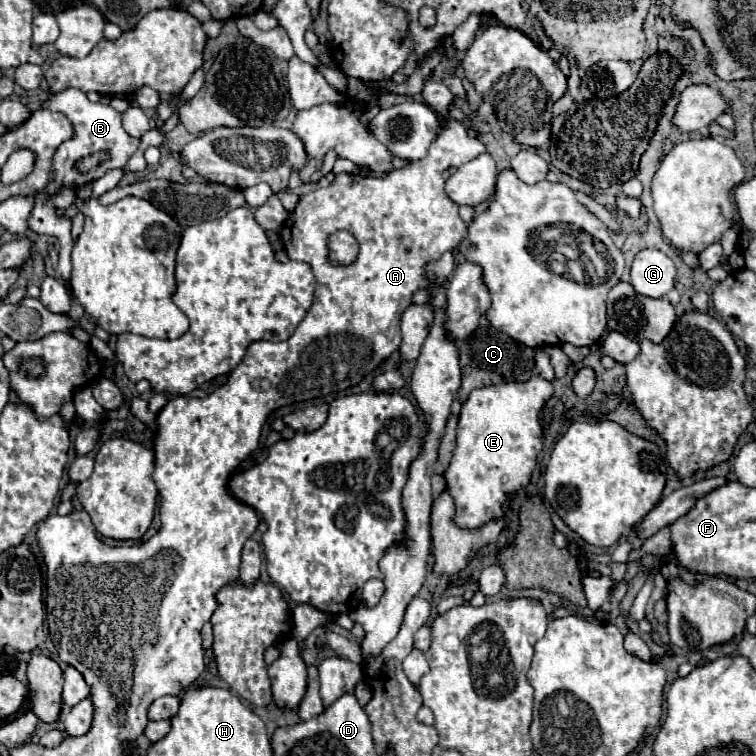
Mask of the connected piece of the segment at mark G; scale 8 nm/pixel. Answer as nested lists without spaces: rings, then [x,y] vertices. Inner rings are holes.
[[[642,249],[632,263],[630,283],[646,297],[666,297],[676,283],[674,261],[658,249]]]

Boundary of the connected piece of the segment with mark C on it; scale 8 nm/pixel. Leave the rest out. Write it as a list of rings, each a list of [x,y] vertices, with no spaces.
[[[478,327],[464,343],[460,343],[460,367],[462,367],[462,387],[458,399],[466,401],[472,389],[496,385],[504,381],[528,381],[534,373],[534,349],[516,343],[512,337],[492,329]]]

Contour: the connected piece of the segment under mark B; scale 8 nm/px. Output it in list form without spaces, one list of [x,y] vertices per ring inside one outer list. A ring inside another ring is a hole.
[[[68,89],[68,91],[62,91],[58,95],[54,95],[50,101],[44,103],[46,109],[52,109],[52,111],[60,111],[64,113],[72,125],[74,125],[74,131],[76,131],[76,139],[70,139],[68,143],[62,143],[60,145],[60,151],[56,151],[54,155],[54,171],[56,171],[56,183],[52,183],[52,187],[48,187],[48,193],[56,193],[58,189],[62,187],[80,187],[80,185],[86,185],[90,181],[96,181],[100,179],[106,171],[110,169],[118,169],[118,167],[124,167],[126,161],[136,153],[138,145],[140,145],[140,139],[132,139],[124,127],[122,127],[122,115],[118,111],[114,111],[110,105],[106,103],[92,103],[82,91],[76,91],[76,89]],[[96,151],[106,151],[108,153],[108,159],[100,165],[96,165],[94,169],[90,169],[88,173],[82,173],[76,169],[76,163],[84,157],[90,157],[92,153]]]

